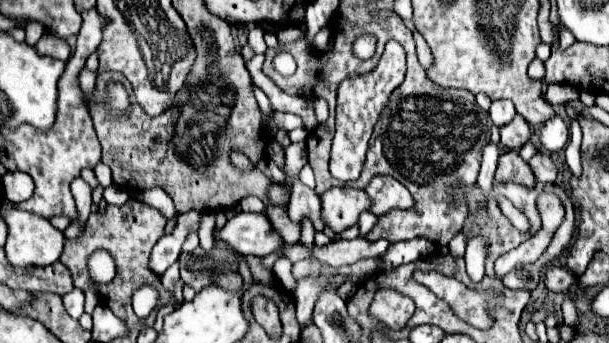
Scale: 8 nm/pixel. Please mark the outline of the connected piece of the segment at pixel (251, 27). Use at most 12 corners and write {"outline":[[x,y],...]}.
{"outline":[[247,24],[249,48],[255,54],[265,54],[263,28],[259,24]]}

